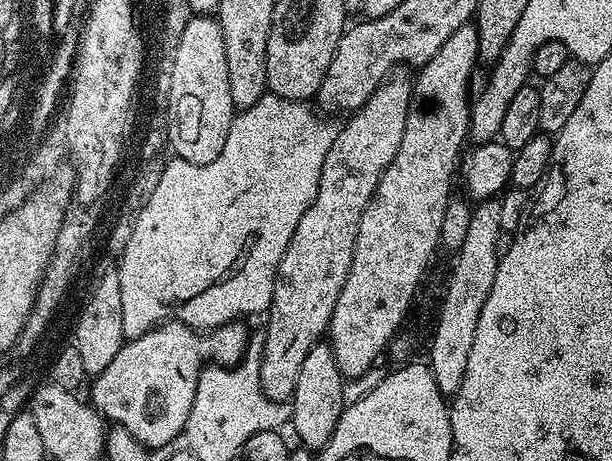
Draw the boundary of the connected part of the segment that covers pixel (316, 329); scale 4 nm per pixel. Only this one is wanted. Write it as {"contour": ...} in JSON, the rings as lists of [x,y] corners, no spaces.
{"contour":[[[395,69],[382,80],[368,101],[364,101],[360,110],[353,112],[347,118],[350,120],[338,127],[336,141],[332,141],[332,149],[328,149],[328,157],[324,157],[324,169],[320,169],[320,185],[316,197],[312,205],[308,205],[308,213],[300,217],[300,225],[296,225],[292,241],[288,241],[288,249],[284,249],[284,257],[274,278],[270,310],[265,316],[266,331],[260,361],[260,385],[269,399],[293,400],[296,377],[300,377],[300,365],[304,365],[308,349],[312,349],[312,345],[316,345],[330,330],[336,297],[340,297],[340,289],[344,289],[344,281],[352,265],[356,233],[360,233],[360,217],[364,217],[364,209],[368,209],[368,201],[372,201],[372,193],[376,193],[376,185],[380,185],[384,169],[394,163],[396,149],[400,149],[400,141],[404,141],[404,125],[408,121],[411,98],[411,72]]]}

